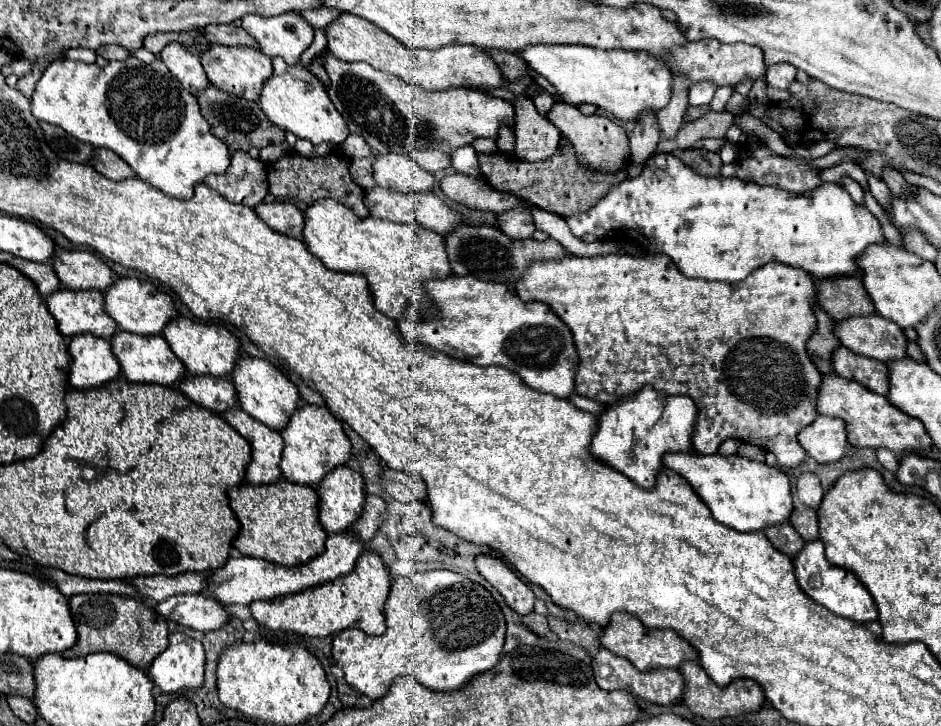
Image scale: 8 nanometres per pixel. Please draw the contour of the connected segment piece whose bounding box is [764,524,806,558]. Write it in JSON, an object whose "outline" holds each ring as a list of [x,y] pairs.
{"outline":[[[780,524],[780,528],[768,528],[768,532],[764,532],[764,534],[774,544],[774,548],[780,550],[782,554],[786,554],[788,558],[796,558],[806,544],[802,540],[802,536],[790,524]]]}

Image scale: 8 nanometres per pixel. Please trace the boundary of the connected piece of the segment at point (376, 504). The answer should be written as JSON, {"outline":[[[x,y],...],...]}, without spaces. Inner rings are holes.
{"outline":[[[368,494],[366,496],[366,506],[364,512],[360,514],[360,520],[356,520],[356,524],[352,526],[350,532],[356,532],[362,536],[362,540],[372,540],[374,534],[380,530],[380,526],[384,524],[388,516],[388,504],[382,496],[376,494]]]}

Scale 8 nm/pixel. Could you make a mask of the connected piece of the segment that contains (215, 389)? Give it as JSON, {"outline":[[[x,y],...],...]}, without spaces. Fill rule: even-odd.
{"outline":[[[188,374],[178,388],[196,404],[202,408],[208,408],[210,412],[224,414],[226,410],[234,408],[238,404],[236,388],[230,378],[216,378],[216,376],[192,376]]]}

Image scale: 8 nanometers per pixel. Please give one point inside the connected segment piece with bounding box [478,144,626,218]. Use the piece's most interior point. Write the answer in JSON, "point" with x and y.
{"point":[560,185]}

